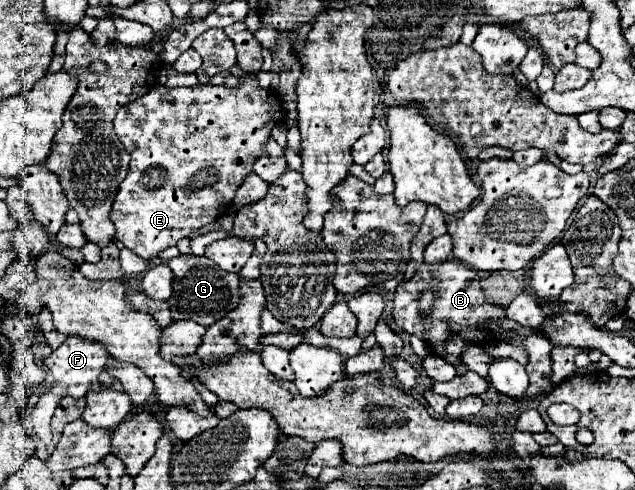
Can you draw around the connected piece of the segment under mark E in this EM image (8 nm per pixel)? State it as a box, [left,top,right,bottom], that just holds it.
[110,20,284,260]

